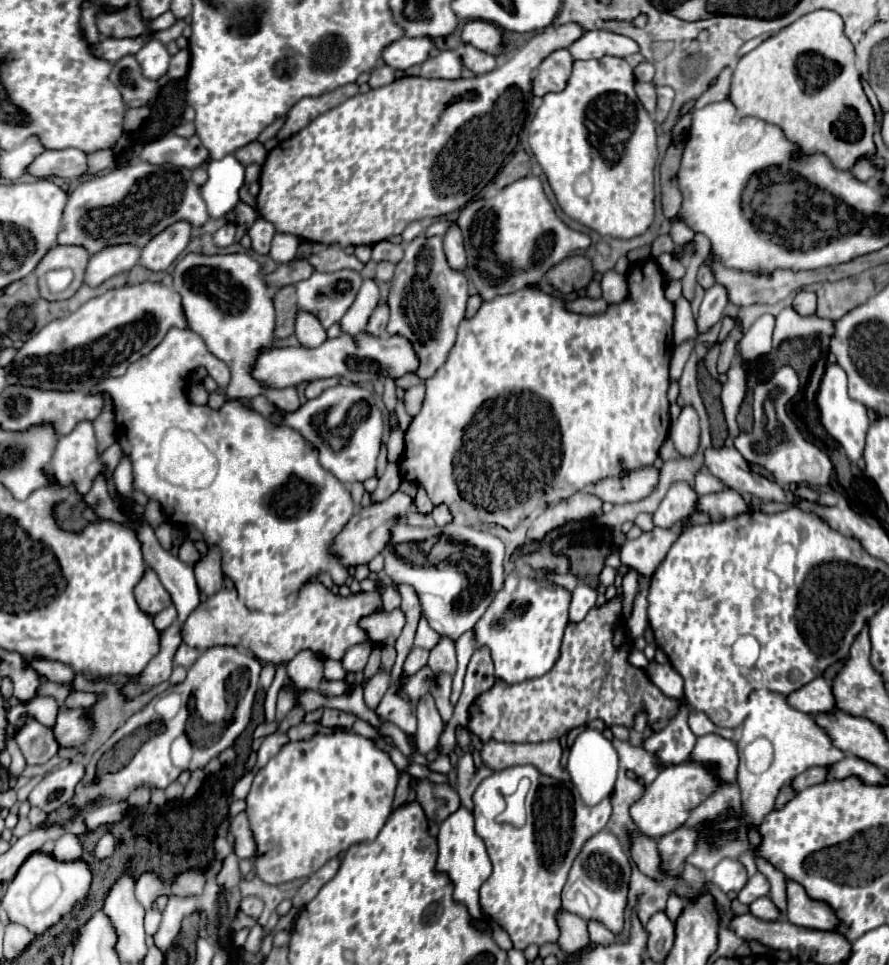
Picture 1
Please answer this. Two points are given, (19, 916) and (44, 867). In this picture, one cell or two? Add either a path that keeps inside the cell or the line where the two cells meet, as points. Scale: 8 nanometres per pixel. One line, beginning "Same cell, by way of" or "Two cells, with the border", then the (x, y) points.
Same cell, by way of (26, 894)

